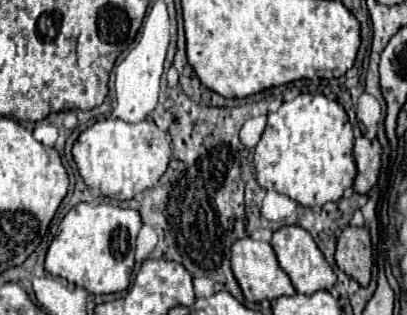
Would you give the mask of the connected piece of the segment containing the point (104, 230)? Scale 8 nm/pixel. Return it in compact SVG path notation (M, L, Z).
M78 204L58 226L58 234L46 252L46 272L86 288L92 294L122 292L130 284L140 226L140 214L132 208L112 204Z

